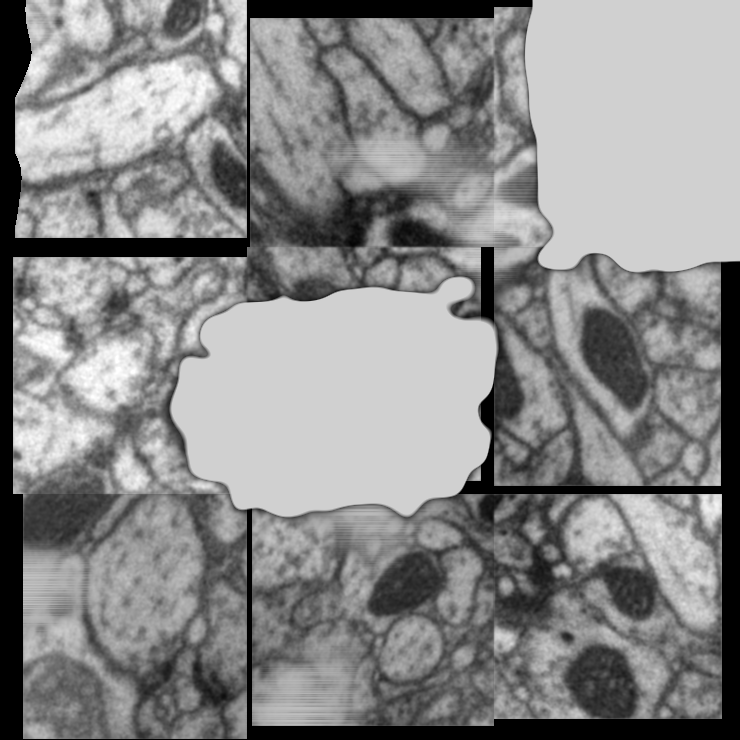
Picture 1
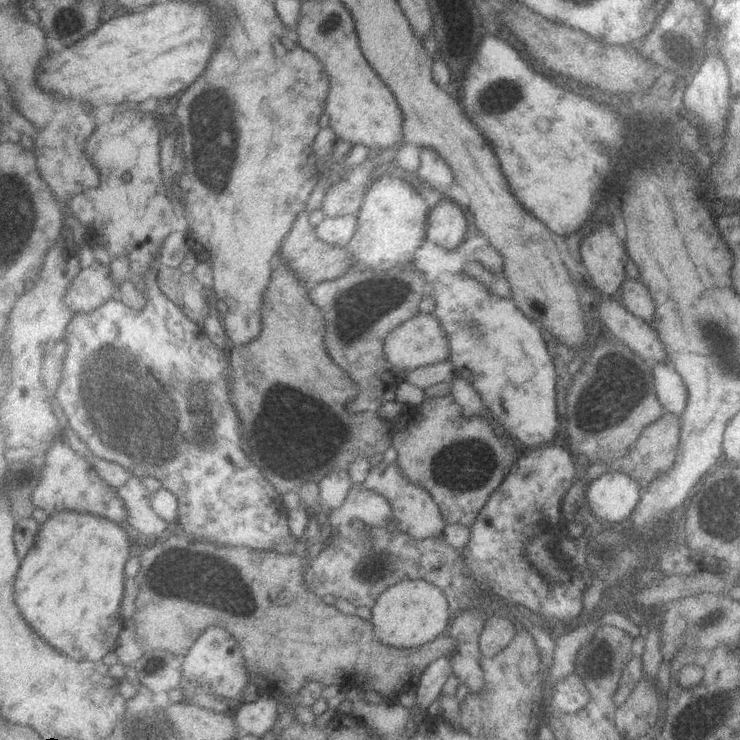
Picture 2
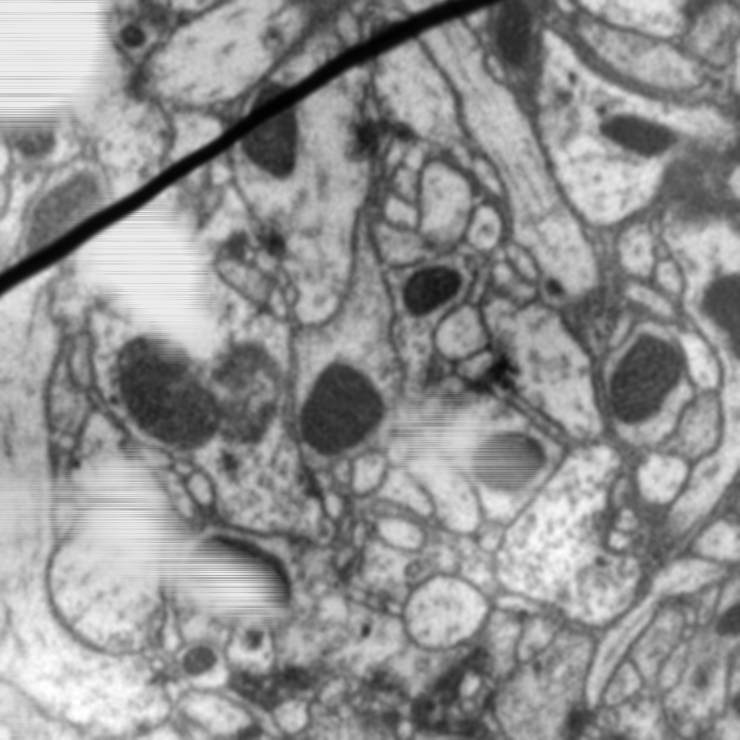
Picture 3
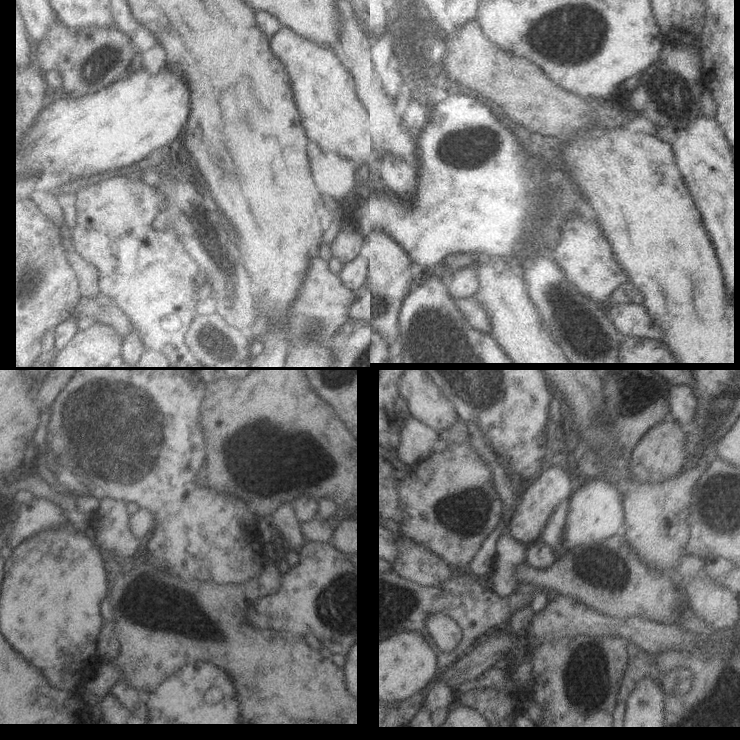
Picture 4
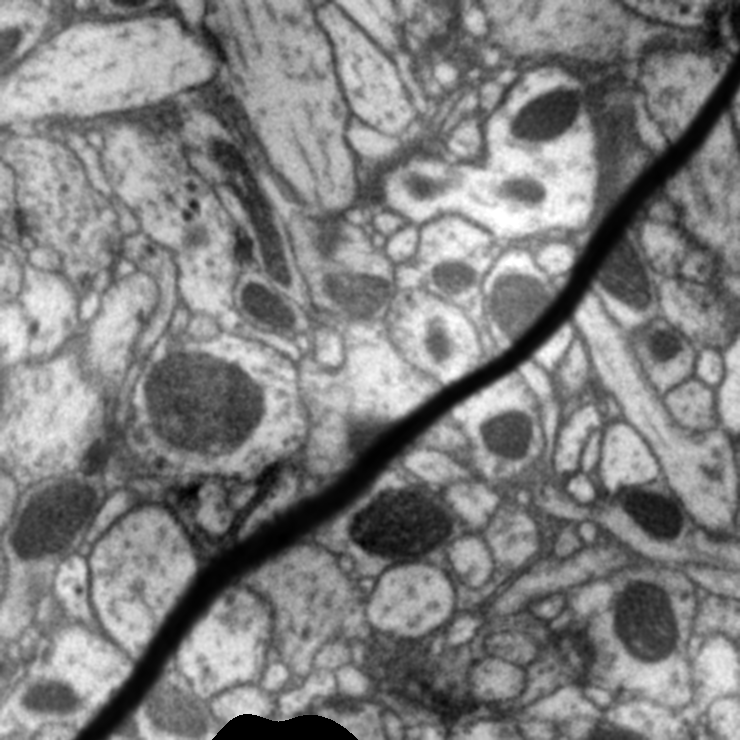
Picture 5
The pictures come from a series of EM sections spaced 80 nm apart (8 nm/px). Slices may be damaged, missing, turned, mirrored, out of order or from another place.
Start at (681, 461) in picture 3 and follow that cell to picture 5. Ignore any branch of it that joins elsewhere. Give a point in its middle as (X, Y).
(627, 459)

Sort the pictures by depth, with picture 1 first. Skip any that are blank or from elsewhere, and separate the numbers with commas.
1, 5, 4, 2, 3

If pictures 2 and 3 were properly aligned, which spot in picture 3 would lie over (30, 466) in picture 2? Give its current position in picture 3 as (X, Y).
(66, 445)

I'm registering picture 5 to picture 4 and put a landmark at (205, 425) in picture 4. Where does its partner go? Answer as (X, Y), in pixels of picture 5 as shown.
(308, 400)

